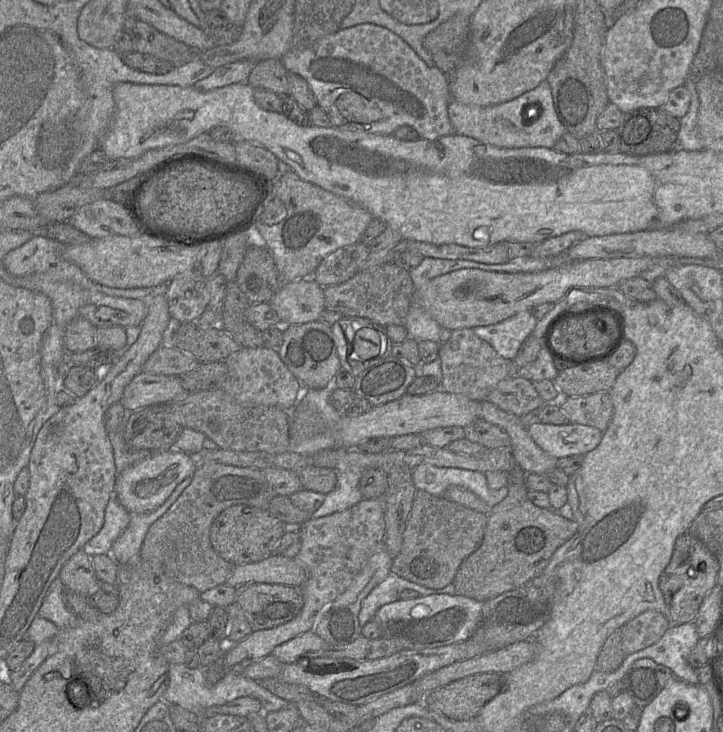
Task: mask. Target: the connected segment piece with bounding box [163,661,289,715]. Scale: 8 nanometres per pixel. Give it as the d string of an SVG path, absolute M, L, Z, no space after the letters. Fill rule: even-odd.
M169 662L168 686L163 694L163 700L169 705L179 705L196 715L204 715L204 711L212 706L219 706L231 702L239 697L252 697L257 699L264 712L275 712L289 705L283 698L280 698L262 687L259 682L246 678L234 672L226 673L215 684L209 683L202 673L201 667L190 668L186 664Z

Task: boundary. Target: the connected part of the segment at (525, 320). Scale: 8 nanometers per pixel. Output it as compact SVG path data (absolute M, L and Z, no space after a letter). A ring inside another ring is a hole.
M526 310L497 324L477 326L472 330L479 338L489 343L500 356L514 360L526 339L531 336L537 321Z

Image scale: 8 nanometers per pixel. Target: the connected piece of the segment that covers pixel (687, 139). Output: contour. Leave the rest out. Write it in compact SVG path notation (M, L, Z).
M691 76L684 84L690 93L689 109L680 118L680 129L675 141L674 151L699 151L705 148L704 140L698 131L699 96L696 88L696 78Z

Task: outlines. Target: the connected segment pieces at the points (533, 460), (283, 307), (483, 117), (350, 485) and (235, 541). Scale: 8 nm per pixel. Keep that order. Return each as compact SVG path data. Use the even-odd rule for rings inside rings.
M489 401L478 404L478 418L499 426L509 435L511 453L522 470L526 473L545 474L557 467L558 459L535 444L521 418L501 410Z
M315 271L293 282L282 283L269 304L283 326L319 320L325 309L324 288L316 281Z
M546 80L517 98L497 105L483 107L451 100L448 115L455 134L499 148L554 148L556 141L567 132L558 118L551 88ZM533 108L538 109L538 112L532 120L526 120L525 115L531 115Z
M349 465L345 470L334 470L336 487L325 495L322 505L312 513L313 519L345 511L363 500L360 492L360 478L369 468Z
M233 505L222 511L210 528L210 542L216 553L234 566L264 560L276 553L285 533L284 524L266 510Z

